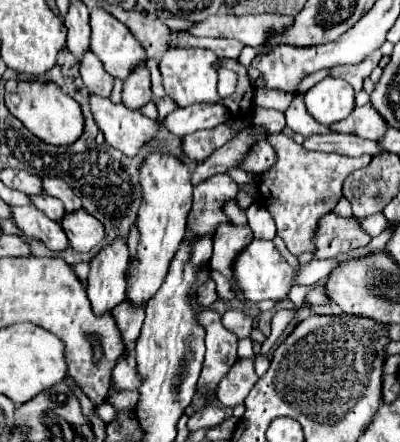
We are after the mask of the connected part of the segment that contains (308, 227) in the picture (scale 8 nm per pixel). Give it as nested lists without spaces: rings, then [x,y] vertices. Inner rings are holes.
[[[286,133],[270,135],[268,143],[276,149],[276,165],[272,169],[266,169],[260,173],[260,201],[272,215],[278,237],[286,243],[288,251],[292,255],[300,253],[314,253],[314,235],[320,223],[320,217],[334,211],[342,197],[342,183],[344,179],[370,163],[370,155],[362,157],[346,157],[336,153],[320,153],[320,151],[308,151],[300,143],[296,143]]]

